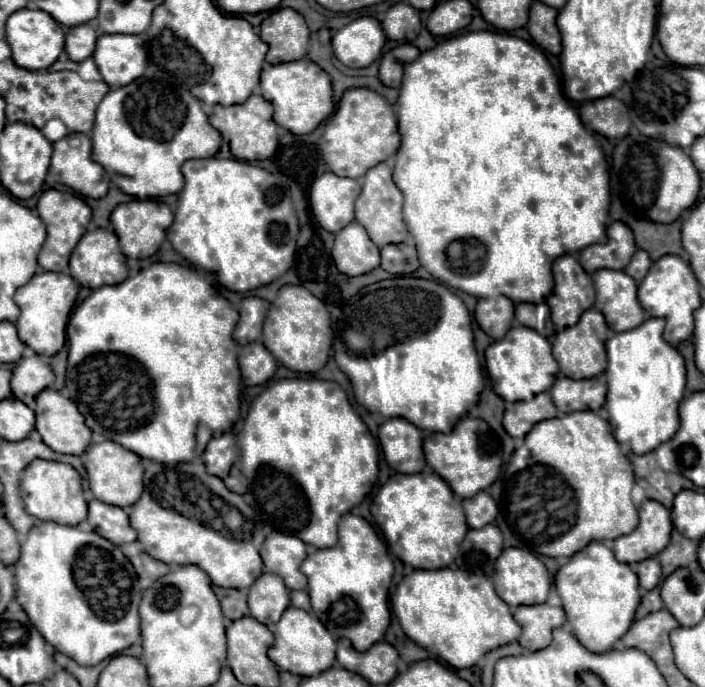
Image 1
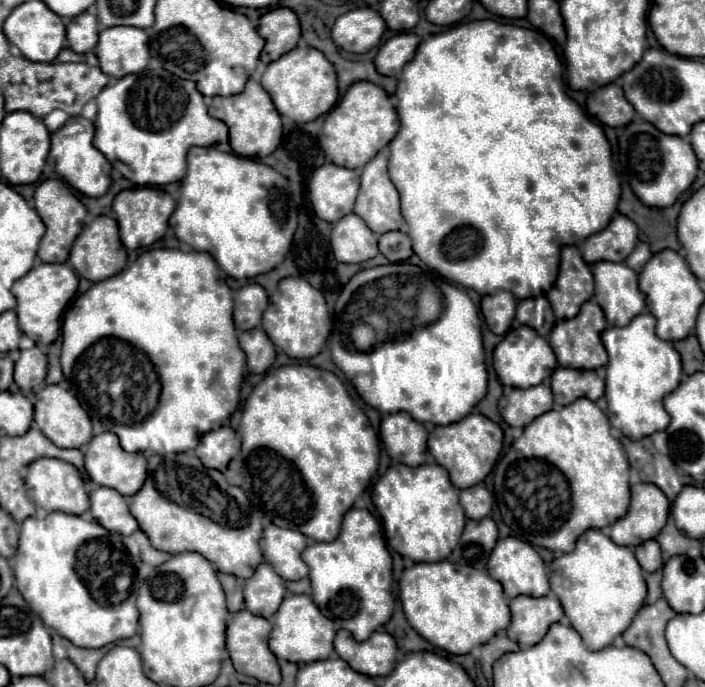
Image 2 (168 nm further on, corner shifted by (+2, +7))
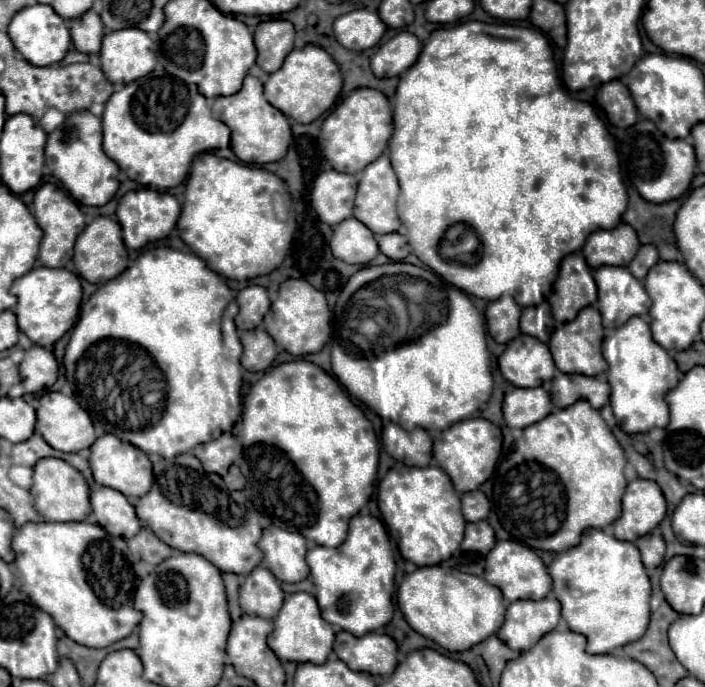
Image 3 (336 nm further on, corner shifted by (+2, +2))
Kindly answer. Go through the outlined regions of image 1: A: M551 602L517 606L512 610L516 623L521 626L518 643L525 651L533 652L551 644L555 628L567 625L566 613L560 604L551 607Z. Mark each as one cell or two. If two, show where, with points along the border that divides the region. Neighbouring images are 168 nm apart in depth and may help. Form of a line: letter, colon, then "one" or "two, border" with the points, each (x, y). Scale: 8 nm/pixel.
A: one

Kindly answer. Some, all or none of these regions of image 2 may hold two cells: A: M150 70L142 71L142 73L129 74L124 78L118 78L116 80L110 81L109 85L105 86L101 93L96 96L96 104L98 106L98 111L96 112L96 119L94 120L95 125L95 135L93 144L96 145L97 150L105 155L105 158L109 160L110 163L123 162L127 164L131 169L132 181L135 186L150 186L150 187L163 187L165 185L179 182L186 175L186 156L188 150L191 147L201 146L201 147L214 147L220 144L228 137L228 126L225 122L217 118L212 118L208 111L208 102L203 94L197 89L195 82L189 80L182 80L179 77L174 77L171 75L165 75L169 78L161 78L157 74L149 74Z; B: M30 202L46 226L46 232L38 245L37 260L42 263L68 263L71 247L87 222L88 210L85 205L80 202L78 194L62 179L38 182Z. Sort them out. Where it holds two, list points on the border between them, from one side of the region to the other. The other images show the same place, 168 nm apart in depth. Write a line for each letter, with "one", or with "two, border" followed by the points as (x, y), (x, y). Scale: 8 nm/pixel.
A: one
B: one

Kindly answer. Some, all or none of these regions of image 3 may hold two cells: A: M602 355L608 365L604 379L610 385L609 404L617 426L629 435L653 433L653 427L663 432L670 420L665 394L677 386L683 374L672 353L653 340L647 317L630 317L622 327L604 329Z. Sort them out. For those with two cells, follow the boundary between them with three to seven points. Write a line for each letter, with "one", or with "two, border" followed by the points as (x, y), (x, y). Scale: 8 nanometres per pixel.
A: one

